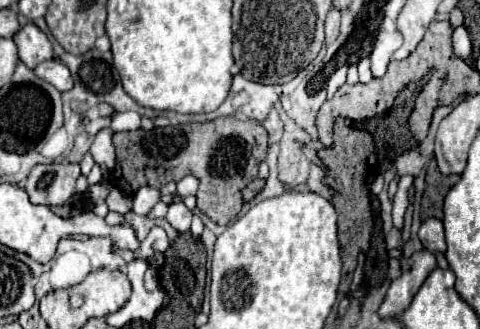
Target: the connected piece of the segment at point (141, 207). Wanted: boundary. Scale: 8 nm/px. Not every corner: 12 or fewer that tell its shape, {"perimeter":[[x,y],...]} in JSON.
{"perimeter":[[143,186],[133,196],[133,212],[145,216],[159,190]]}

